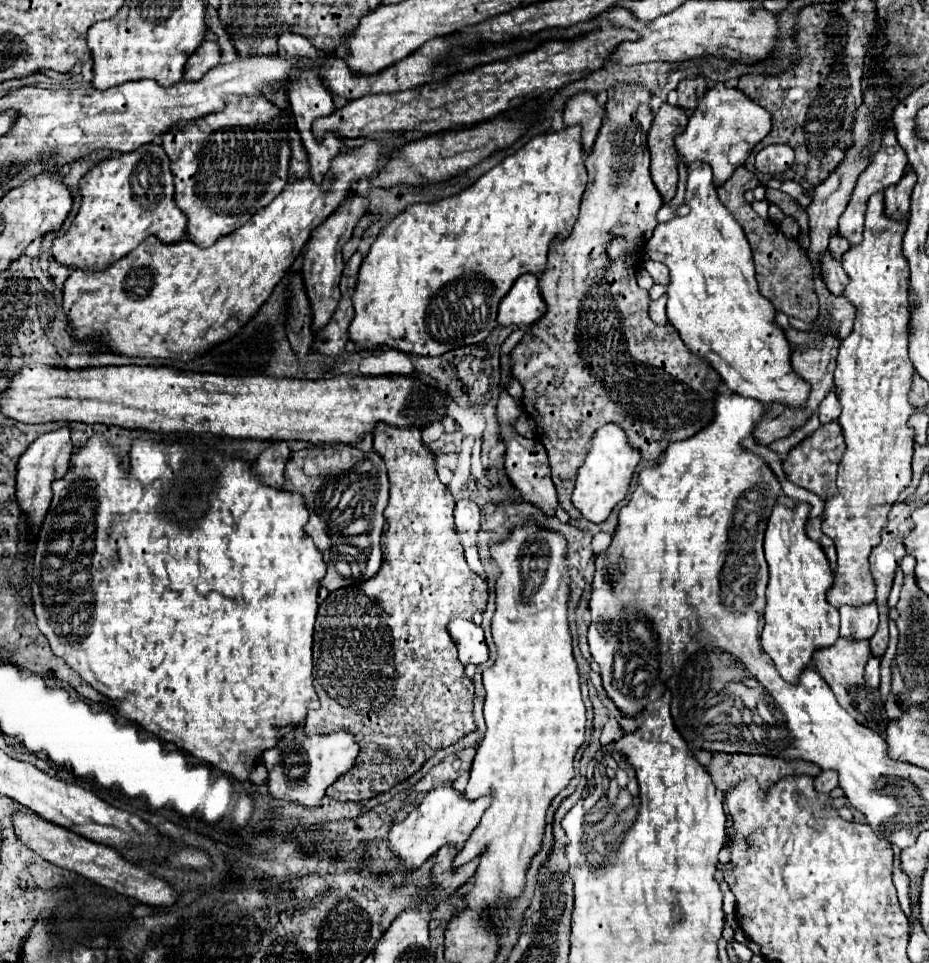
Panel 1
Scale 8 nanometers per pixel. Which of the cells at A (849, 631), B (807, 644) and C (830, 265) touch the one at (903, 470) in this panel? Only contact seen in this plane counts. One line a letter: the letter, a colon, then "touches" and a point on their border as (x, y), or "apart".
A: touches (856, 605)
B: touches (827, 592)
C: touches (846, 274)

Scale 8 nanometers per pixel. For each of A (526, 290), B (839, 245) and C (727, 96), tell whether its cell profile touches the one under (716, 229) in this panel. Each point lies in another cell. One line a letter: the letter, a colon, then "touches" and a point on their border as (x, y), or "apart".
A: apart
B: apart
C: touches (709, 165)

